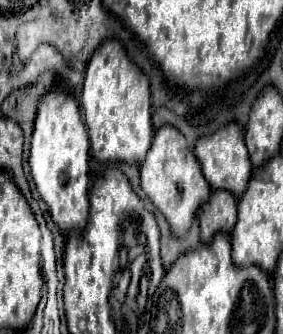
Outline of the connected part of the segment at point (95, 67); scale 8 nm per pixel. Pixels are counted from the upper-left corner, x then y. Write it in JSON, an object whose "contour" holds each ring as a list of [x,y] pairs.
{"contour":[[[119,40],[103,42],[87,64],[81,110],[91,138],[91,154],[95,160],[121,160],[141,164],[151,146],[151,92],[147,76],[131,62]]]}

